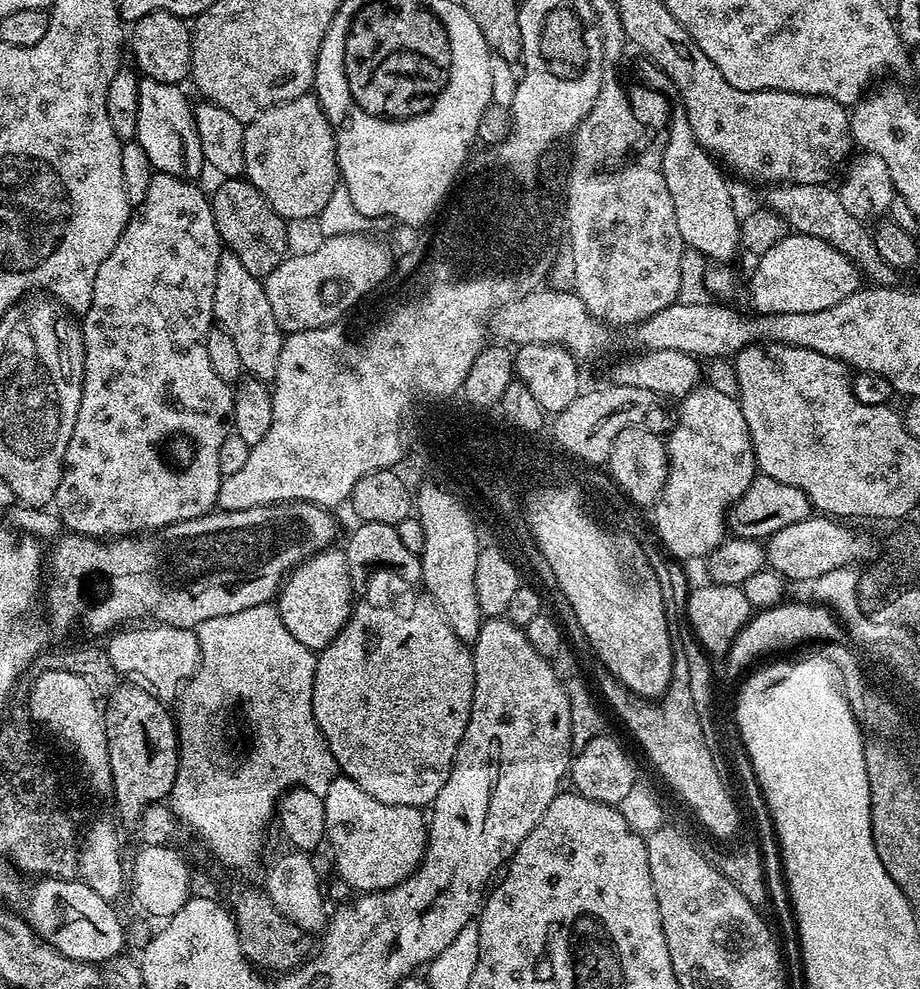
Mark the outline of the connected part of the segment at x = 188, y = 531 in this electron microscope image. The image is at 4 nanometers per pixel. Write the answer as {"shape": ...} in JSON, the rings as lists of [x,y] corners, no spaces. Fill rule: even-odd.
{"shape":[[[295,500],[294,502],[286,502],[285,504],[267,504],[266,506],[258,506],[257,508],[251,508],[250,510],[238,510],[237,512],[226,512],[223,510],[213,510],[208,513],[207,516],[199,516],[198,518],[190,518],[186,522],[178,522],[177,524],[171,524],[170,526],[166,526],[165,528],[161,528],[159,532],[150,532],[147,534],[137,534],[134,536],[118,536],[115,538],[97,538],[95,536],[78,536],[75,534],[64,534],[59,537],[51,545],[52,548],[52,557],[47,557],[46,564],[48,564],[52,569],[47,569],[46,572],[46,591],[42,596],[42,604],[48,607],[48,620],[46,616],[46,624],[49,629],[53,633],[56,632],[72,632],[75,628],[81,628],[84,632],[93,632],[94,635],[103,637],[105,634],[111,633],[113,630],[119,629],[121,626],[127,625],[129,622],[151,622],[153,625],[168,625],[170,627],[180,627],[180,628],[191,628],[193,630],[196,629],[199,624],[202,622],[206,622],[206,618],[222,618],[226,614],[238,614],[238,610],[250,610],[250,606],[262,606],[263,604],[275,601],[277,599],[278,593],[284,583],[288,578],[289,572],[292,569],[297,568],[299,564],[302,563],[303,560],[310,559],[313,554],[316,552],[323,552],[324,549],[333,547],[334,541],[332,540],[336,536],[336,520],[331,511],[327,508],[323,508],[322,506],[318,506],[317,504],[311,504],[310,502],[302,502],[301,500]],[[164,552],[176,552],[176,572],[180,572],[180,588],[168,588],[168,576],[164,576],[164,572],[166,570],[166,562],[164,560]]]}

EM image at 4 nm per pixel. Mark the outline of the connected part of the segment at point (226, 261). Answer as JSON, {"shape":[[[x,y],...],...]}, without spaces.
{"shape":[[[227,250],[221,251],[218,258],[218,279],[214,281],[212,314],[222,331],[230,334],[230,339],[242,357],[245,373],[265,382],[275,381],[278,354],[282,354],[285,333],[280,331],[278,322],[274,322],[261,277],[250,274],[240,259]]]}

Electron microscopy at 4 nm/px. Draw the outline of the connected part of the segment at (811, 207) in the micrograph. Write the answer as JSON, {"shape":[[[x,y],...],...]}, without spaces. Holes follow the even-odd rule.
{"shape":[[[827,183],[814,184],[782,184],[773,185],[765,192],[765,205],[787,222],[789,229],[797,235],[822,238],[830,243],[840,253],[846,254],[848,259],[860,270],[861,275],[877,287],[893,287],[896,283],[897,271],[884,262],[879,256],[871,231],[863,219],[852,216],[835,187]],[[869,279],[869,280],[868,280]]]}

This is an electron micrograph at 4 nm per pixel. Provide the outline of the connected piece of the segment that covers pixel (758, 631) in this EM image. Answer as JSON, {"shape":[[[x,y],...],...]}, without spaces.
{"shape":[[[786,600],[772,608],[757,611],[740,629],[725,653],[724,672],[727,678],[739,679],[744,671],[751,669],[760,659],[783,653],[780,651],[792,648],[803,641],[810,642],[809,644],[843,643],[846,631],[836,614],[824,605],[816,602],[809,603]]]}

